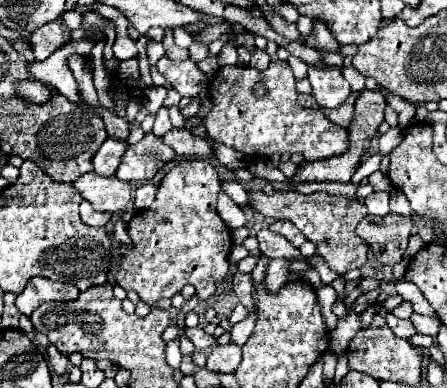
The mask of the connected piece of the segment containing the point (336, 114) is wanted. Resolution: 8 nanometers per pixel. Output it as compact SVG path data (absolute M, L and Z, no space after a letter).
M351 93L349 99L347 99L341 107L337 107L337 109L321 109L321 111L325 113L325 117L327 117L329 121L333 121L335 125L347 129L349 123L351 123L351 119L353 119L353 103L355 103L357 95L359 95L359 93Z

